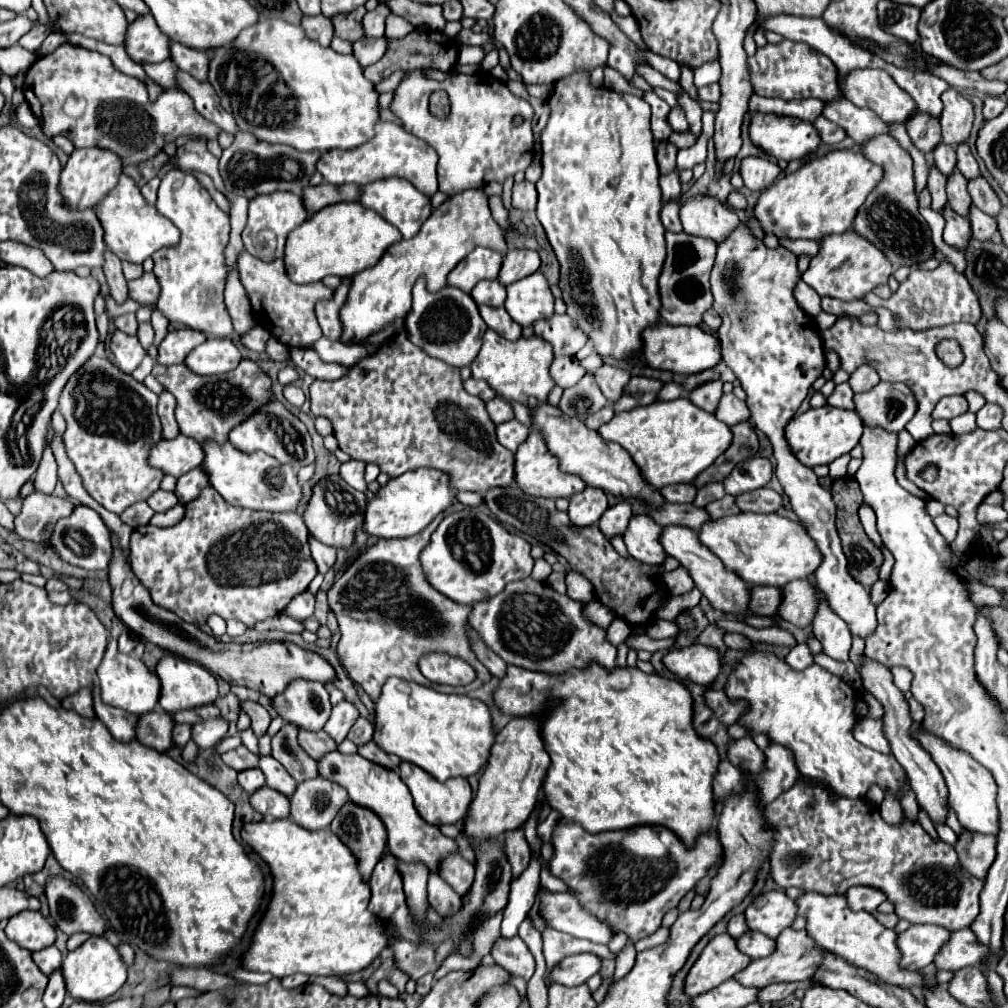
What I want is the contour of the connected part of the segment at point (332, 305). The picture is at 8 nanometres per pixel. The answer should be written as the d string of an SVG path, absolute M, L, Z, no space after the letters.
M352 277L342 279L340 287L334 291L334 297L330 301L320 301L316 305L316 317L320 321L322 333L332 339L340 341L340 305L344 305L344 297L348 297L348 289L352 287Z

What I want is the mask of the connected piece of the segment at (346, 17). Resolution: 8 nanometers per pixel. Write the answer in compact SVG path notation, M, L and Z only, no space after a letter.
M358 7L352 13L342 13L332 17L334 23L334 35L346 41L360 41L364 37L364 29L362 29L362 19L364 19L366 9Z

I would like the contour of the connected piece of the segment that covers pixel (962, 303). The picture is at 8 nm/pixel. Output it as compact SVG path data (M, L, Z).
M936 253L936 257L942 261L942 265L938 269L934 269L934 271L914 269L910 273L910 277L904 283L900 283L900 289L882 303L896 317L898 329L924 331L924 329L960 323L960 321L976 325L982 319L980 301L978 301L974 289L970 287L968 279L964 275L956 273L954 267L950 263L946 263L946 259L940 253Z

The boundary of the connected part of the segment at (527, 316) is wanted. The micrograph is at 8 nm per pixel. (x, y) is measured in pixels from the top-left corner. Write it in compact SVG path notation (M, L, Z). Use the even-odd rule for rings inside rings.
M542 271L524 277L524 281L516 281L516 285L508 285L506 291L508 297L504 307L518 325L528 327L538 319L554 315L554 295Z

